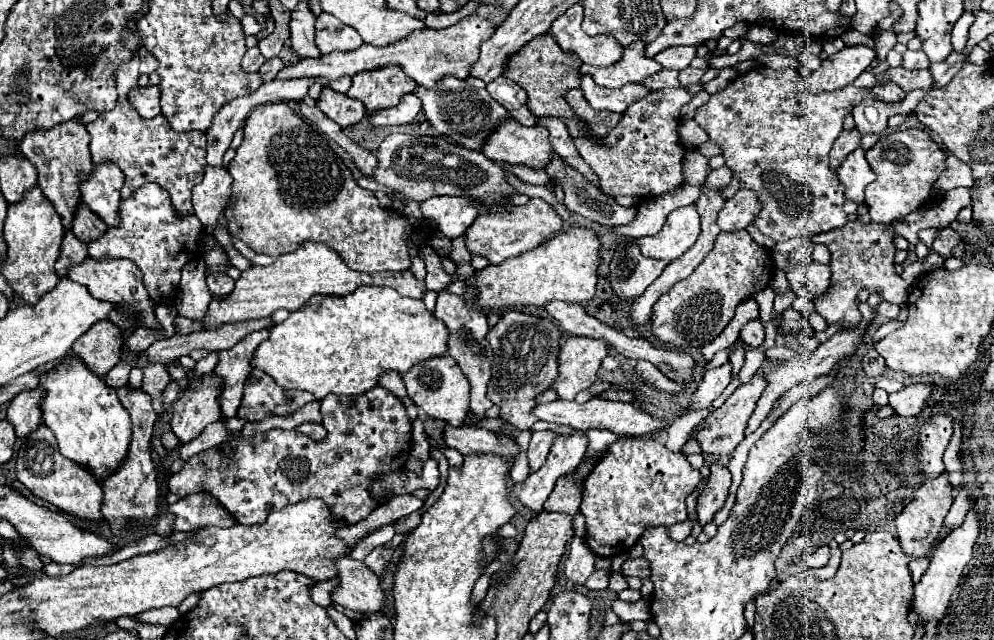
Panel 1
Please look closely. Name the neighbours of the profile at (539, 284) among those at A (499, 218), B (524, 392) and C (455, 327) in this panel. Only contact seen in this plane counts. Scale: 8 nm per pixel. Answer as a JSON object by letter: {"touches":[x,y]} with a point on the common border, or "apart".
{"A":{"touches":[528,250]},"B":{"touches":[509,308]},"C":{"touches":[480,308]}}

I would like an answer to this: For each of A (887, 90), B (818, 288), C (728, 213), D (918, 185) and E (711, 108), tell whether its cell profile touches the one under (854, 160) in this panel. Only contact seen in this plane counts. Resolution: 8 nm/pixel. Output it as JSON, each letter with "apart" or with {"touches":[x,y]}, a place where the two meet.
{"A":"apart","B":"apart","C":"apart","D":{"touches":[872,171]},"E":{"touches":[842,185]}}

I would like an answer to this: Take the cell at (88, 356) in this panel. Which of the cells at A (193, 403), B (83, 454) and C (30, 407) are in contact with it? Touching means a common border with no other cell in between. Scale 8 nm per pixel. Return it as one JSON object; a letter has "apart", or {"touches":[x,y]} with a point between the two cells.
{"A":"apart","B":{"touches":[86,366]},"C":"apart"}

